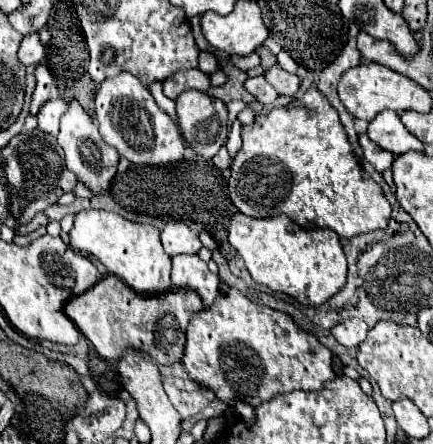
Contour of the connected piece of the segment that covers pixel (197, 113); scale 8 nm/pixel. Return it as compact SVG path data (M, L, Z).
M188 90L178 96L176 100L176 114L178 114L178 126L186 140L186 144L198 152L204 158L212 158L220 146L226 142L228 136L228 108L222 100L208 96L200 90Z

